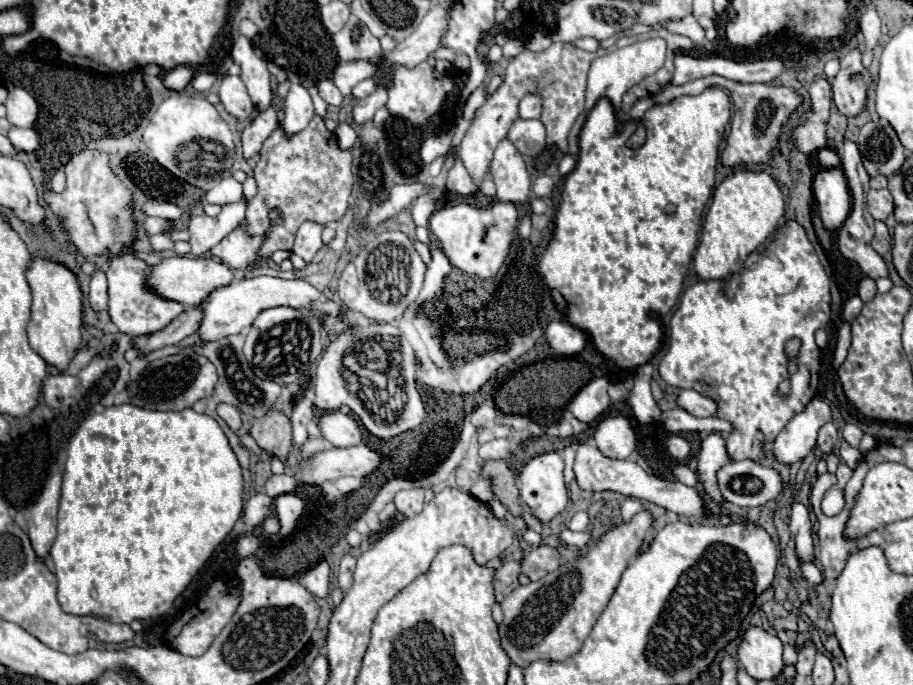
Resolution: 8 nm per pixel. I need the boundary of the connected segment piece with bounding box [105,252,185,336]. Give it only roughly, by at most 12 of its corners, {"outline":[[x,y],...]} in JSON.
{"outline":[[111,254],[109,316],[149,336],[185,306],[147,286],[151,266]]}

